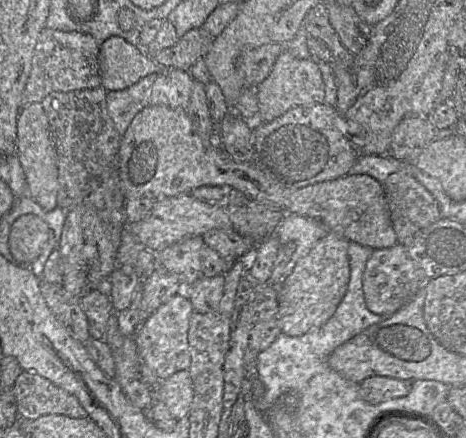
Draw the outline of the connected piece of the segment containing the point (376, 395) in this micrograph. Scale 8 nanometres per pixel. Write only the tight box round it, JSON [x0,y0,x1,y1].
[360,376,412,405]

